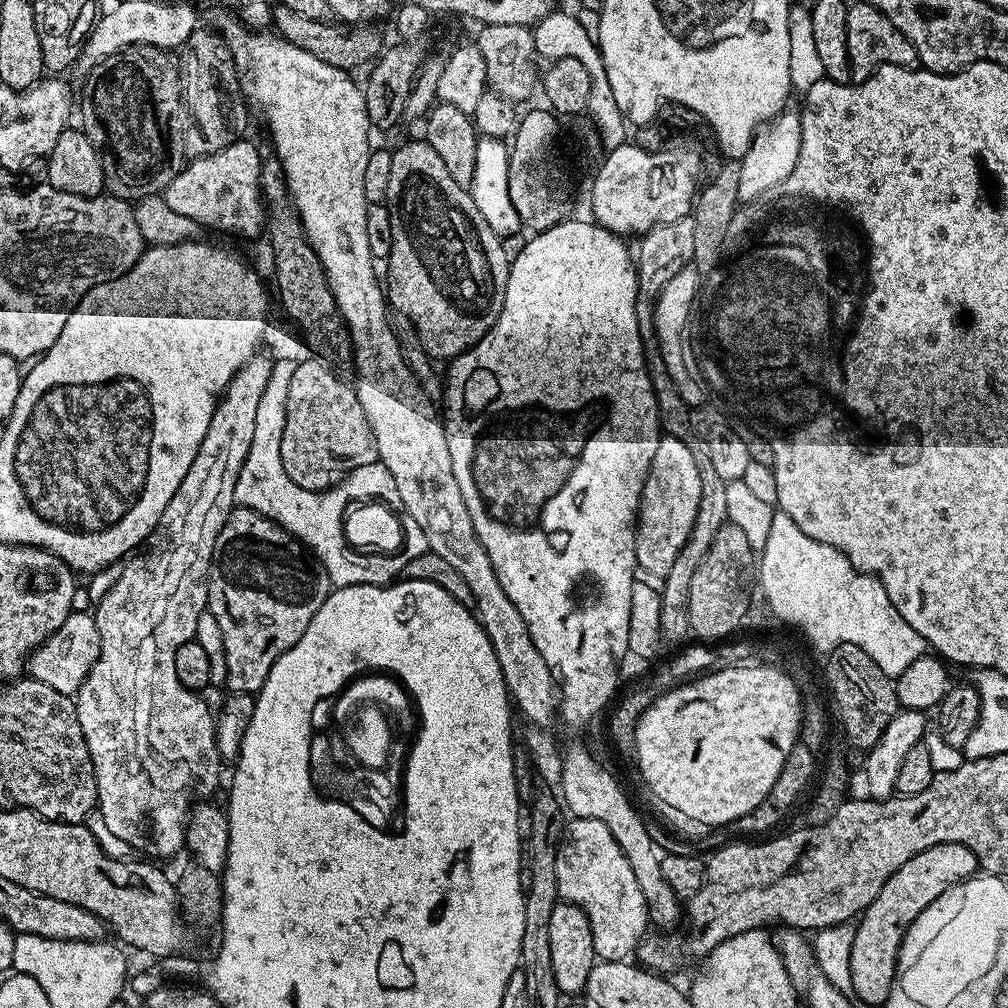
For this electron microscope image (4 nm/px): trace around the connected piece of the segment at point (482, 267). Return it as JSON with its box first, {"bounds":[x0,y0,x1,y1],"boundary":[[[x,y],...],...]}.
{"bounds":[386,138,510,362],"boundary":[[[424,138],[408,140],[400,149],[395,149],[392,152],[392,157],[394,158],[394,166],[390,169],[390,190],[388,191],[387,205],[390,214],[390,230],[394,230],[394,238],[392,239],[392,249],[386,261],[386,267],[388,267],[386,299],[395,311],[397,308],[416,327],[414,336],[421,349],[425,348],[436,360],[451,362],[466,350],[473,348],[498,322],[498,314],[502,314],[502,302],[506,294],[510,252],[504,249],[505,241],[496,236],[494,230],[490,230],[486,218],[482,218],[482,210],[478,210],[478,206],[474,206],[471,191],[465,185],[454,182],[454,177],[450,175],[450,170],[446,170],[446,165],[438,156],[437,151],[434,150],[434,146],[428,144]]]}

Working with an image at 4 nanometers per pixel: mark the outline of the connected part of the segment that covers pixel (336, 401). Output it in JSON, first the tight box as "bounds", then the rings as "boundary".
{"bounds":[281,359,378,491],"boundary":[[[311,359],[299,361],[290,381],[285,404],[286,426],[282,433],[281,458],[291,481],[306,490],[322,491],[338,485],[345,476],[358,470],[360,466],[375,463],[378,457],[374,430],[370,430],[370,422],[366,422],[366,414],[358,402],[355,387],[349,381],[347,384],[346,381],[339,380],[325,361]]]}

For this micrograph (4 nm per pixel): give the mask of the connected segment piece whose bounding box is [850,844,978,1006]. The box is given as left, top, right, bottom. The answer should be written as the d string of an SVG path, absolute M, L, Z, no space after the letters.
M939 844L930 846L930 850L922 850L922 854L914 854L906 866L898 866L898 870L890 874L886 886L878 890L878 898L866 906L854 924L856 933L850 949L850 979L854 997L861 1005L884 1005L898 975L904 935L910 930L914 918L918 918L934 898L950 890L950 886L964 883L977 872L976 856L969 848L961 844Z

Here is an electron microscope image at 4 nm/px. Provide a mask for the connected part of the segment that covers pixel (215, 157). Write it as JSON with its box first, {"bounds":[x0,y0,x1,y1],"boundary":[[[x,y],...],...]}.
{"bounds":[162,138,265,236],"boundary":[[[241,138],[214,154],[189,159],[179,174],[164,187],[162,197],[177,214],[192,218],[208,228],[229,228],[240,236],[256,236],[265,231],[264,198],[260,189],[260,167],[263,162],[255,144]]]}

